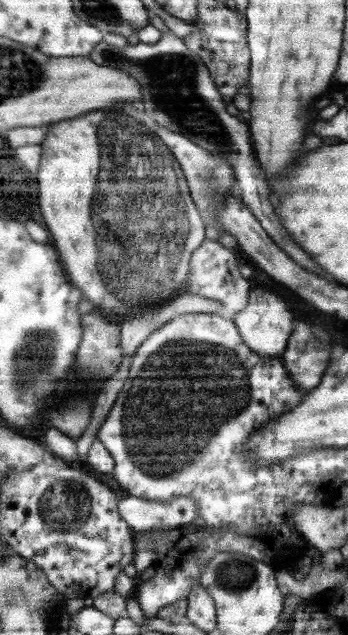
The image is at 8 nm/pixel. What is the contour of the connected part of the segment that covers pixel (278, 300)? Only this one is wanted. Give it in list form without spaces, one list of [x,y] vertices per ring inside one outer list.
[[[266,286],[252,288],[251,302],[240,314],[235,316],[235,324],[243,340],[261,357],[280,357],[286,350],[290,335],[297,320],[292,306],[274,289]]]

